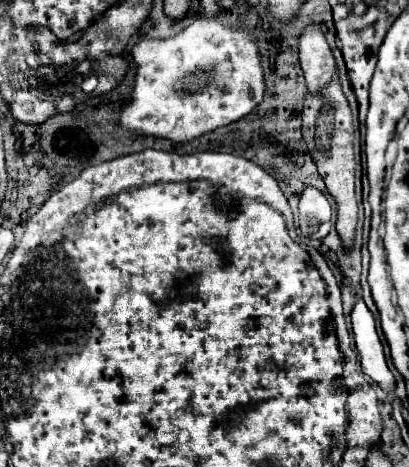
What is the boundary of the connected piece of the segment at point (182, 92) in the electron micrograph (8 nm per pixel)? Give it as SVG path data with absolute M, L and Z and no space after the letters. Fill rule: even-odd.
M198 16L188 28L168 40L140 40L132 48L136 62L136 84L132 102L122 108L120 126L146 136L162 136L172 142L194 140L206 132L240 120L264 98L264 74L256 40L250 30L230 30L220 26L220 18Z

